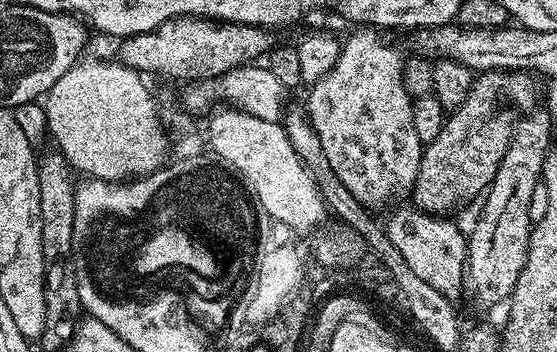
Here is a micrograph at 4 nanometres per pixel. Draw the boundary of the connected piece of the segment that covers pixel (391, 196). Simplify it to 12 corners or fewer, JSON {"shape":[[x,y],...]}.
{"shape":[[343,39],[306,115],[364,207],[407,195],[422,143],[404,54]]}

